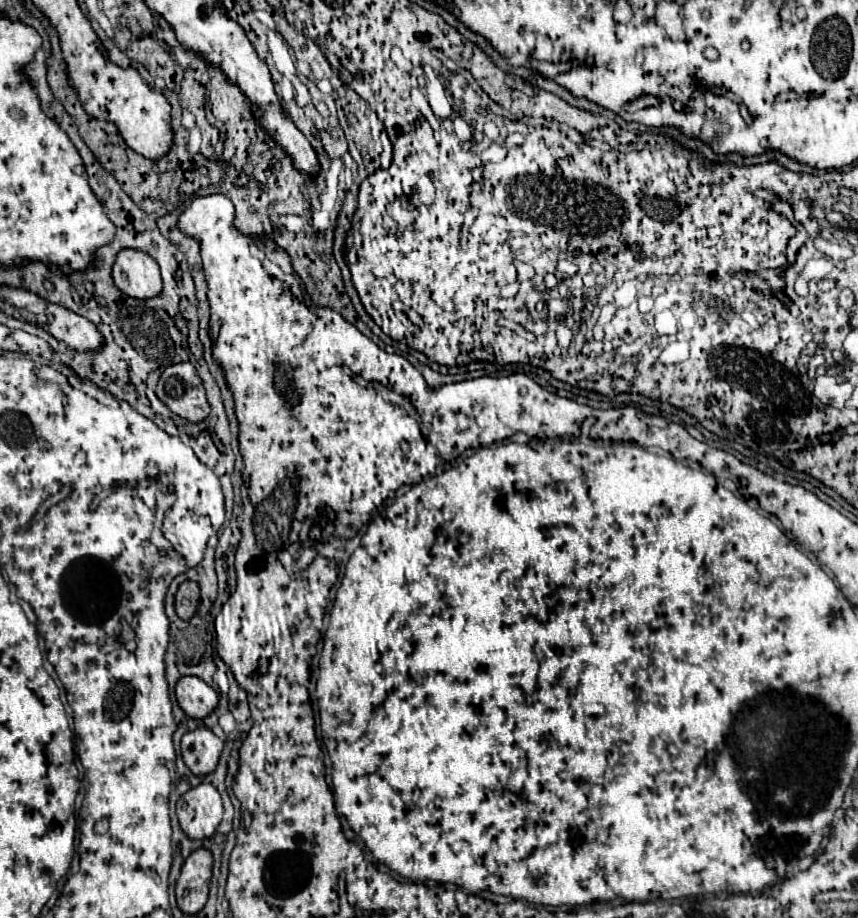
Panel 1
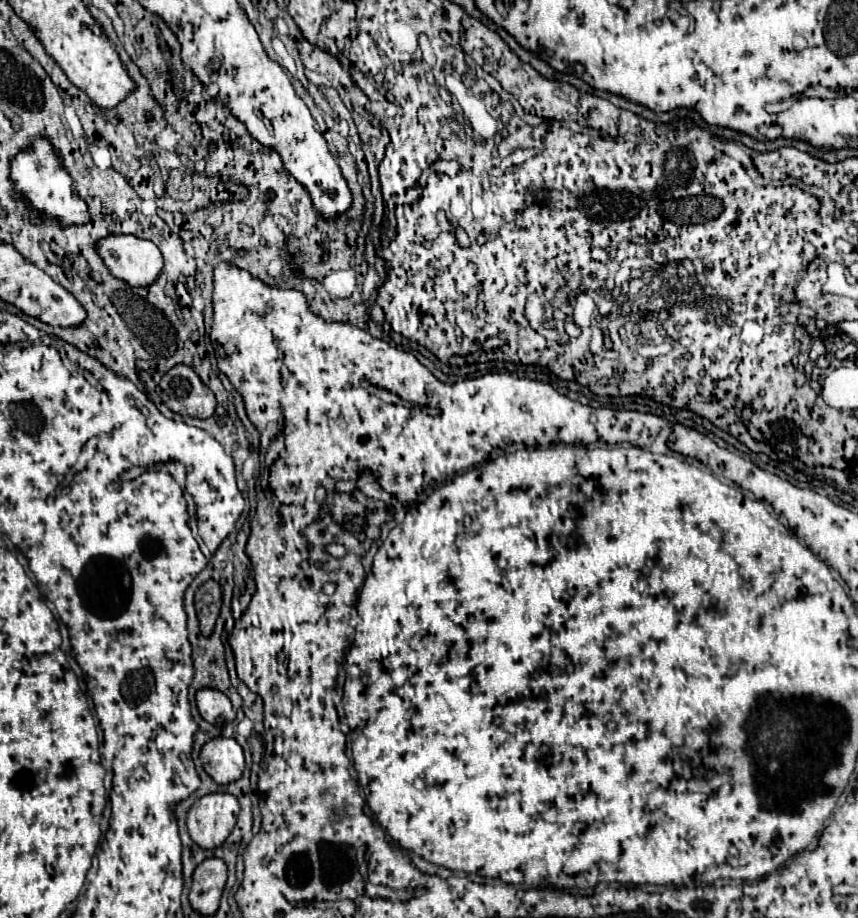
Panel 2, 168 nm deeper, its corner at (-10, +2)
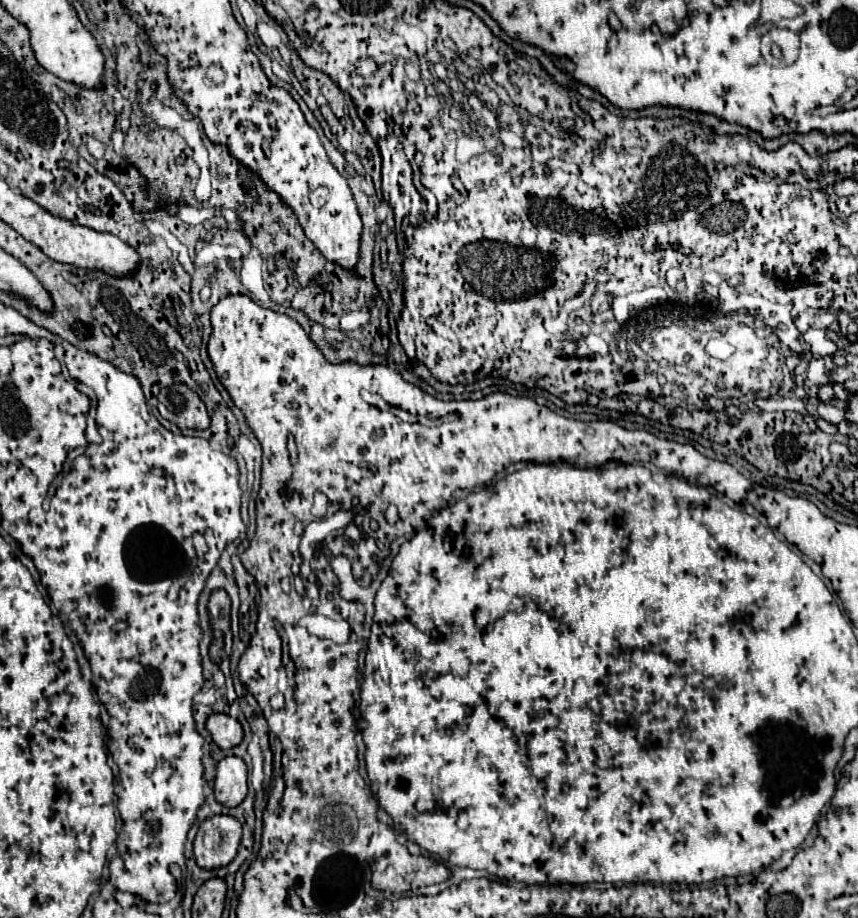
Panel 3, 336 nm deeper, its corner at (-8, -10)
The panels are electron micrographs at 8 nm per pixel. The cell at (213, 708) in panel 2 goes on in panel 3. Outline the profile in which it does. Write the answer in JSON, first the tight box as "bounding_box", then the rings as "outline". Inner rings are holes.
{"bounding_box":[205,713,243,749],"outline":[[[211,713],[205,723],[207,731],[211,733],[213,741],[221,749],[231,749],[243,739],[243,729],[237,719],[225,715],[225,713]]]}

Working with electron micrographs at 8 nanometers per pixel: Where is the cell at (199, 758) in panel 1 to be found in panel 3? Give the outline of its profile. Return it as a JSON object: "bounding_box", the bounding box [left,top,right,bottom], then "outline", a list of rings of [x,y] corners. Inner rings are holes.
{"bounding_box":[215,755,247,807],"outline":[[[229,755],[215,767],[215,799],[225,807],[237,807],[247,795],[247,767],[243,759]]]}

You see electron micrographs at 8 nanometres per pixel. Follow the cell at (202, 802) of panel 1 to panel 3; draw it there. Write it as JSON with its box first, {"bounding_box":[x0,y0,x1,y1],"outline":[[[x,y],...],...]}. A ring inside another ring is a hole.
{"bounding_box":[193,815,241,869],"outline":[[[213,815],[199,825],[193,841],[195,861],[203,869],[217,869],[233,861],[241,841],[241,823],[231,815]]]}

